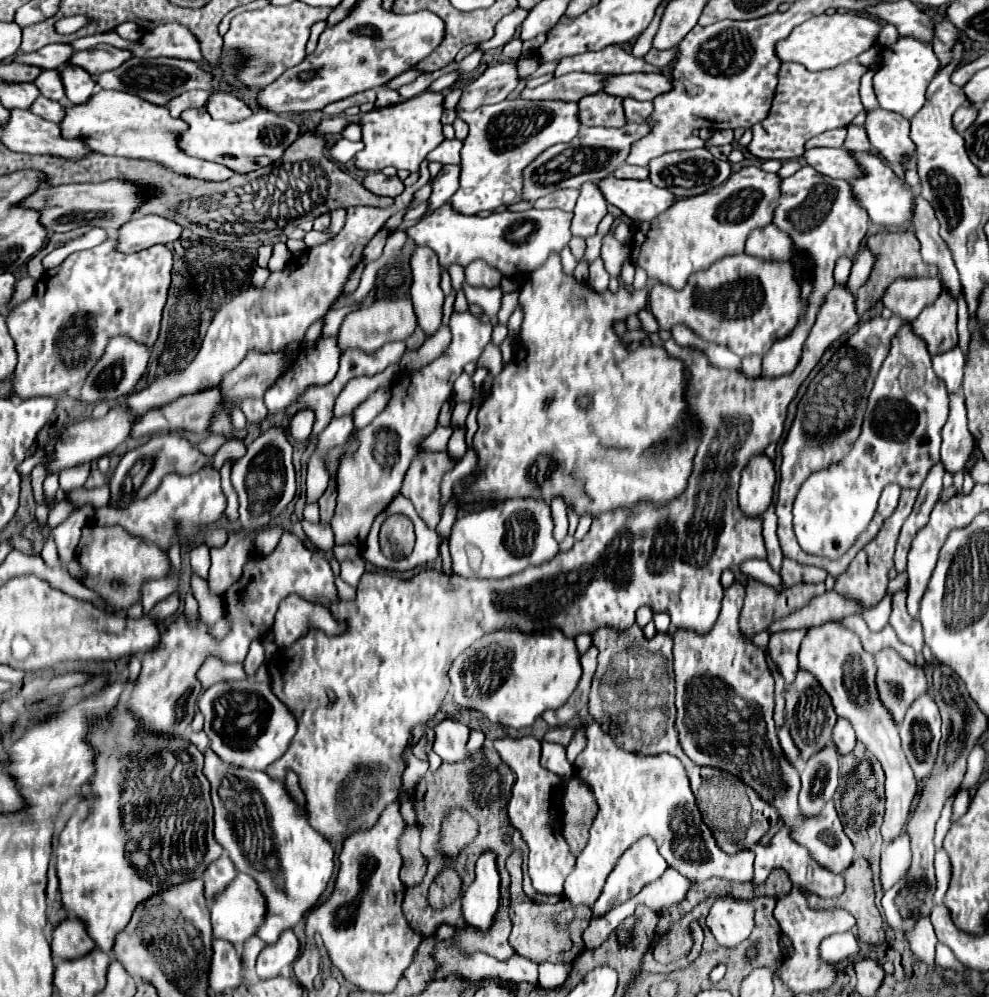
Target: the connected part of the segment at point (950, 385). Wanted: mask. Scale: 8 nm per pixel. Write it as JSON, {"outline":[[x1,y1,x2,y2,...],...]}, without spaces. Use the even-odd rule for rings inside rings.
{"outline":[[959,348,933,356,933,370,945,382,949,394,955,394,961,388,963,366,965,366,965,360,963,360,963,354]]}

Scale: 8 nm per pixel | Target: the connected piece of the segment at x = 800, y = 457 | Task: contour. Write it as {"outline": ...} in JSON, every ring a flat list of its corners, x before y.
{"outline":[[895,314,889,320,879,316,879,318,859,326,859,330,855,334,851,334,849,340,845,340,837,348,833,358,811,380,805,396,799,402,797,416,793,420,793,426,785,438,785,442,783,442,783,448,781,448,783,464,781,464,781,482,779,482,779,500,777,500,777,516,779,516,777,536,779,536,781,550,787,558,791,558,799,564,823,568,833,578,839,578,839,574,843,574,847,570,847,566,855,558,855,554,877,536,883,522,896,509,902,489,896,484,885,487,869,528,857,538,853,548,847,550,847,554,835,562,811,556,811,554,803,552,801,546,797,544,797,538,793,534,793,524,791,524,793,498,797,496,797,490,801,488,805,478,809,478,809,474,813,470,823,470,825,466,837,464,839,454,847,454,853,448,857,434,861,432,861,422,863,422,863,414,865,414,865,398,869,398,869,390,873,388,873,378,877,378,877,370,881,370,881,362,885,360,885,354,889,354,889,342,891,342,893,334,897,334,897,330,901,328,901,322,905,322,905,320,901,320]]}

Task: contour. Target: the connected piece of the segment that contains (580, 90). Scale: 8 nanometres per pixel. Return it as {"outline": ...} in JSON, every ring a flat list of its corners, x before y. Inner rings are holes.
{"outline":[[571,72,561,78,553,78,537,88,525,88,521,92,521,98,527,100,567,100,567,102,579,102,587,94,595,94,603,88,605,74,579,74]]}

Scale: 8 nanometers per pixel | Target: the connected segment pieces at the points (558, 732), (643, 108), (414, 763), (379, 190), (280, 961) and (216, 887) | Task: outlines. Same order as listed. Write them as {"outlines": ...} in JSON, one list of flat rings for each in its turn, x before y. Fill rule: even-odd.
{"outlines":[[[565,726,565,728,555,728,555,730,549,730,549,732,543,736,543,740,545,740,545,742,557,742,557,744,569,746,569,742,573,740,573,736,575,736,575,728]],[[625,98,623,100,623,110,625,110,625,118,629,122,645,122,645,118,653,110,653,104,651,102,637,102,637,100]],[[407,746,405,754,403,754,403,762,405,762,405,772,401,776,401,787,400,787,400,796,399,798,405,797,405,794,409,794,409,790,413,790,415,782,427,772,427,762,419,760,413,756,413,752,409,750,411,746]],[[373,172,373,174,367,174,363,178,363,186,367,190,371,190,373,194,379,194,379,196,391,196,395,198,397,194,403,192,403,182,399,180,399,176,385,176,381,172]],[[285,930,281,938,267,946,257,958,257,976,259,978,275,978,287,966,291,966,299,956,299,942,291,930]],[[225,854,221,858,217,858,217,862,211,862,203,874,205,898,211,900,215,892,221,892,235,878,235,874,237,874,235,866]]]}

